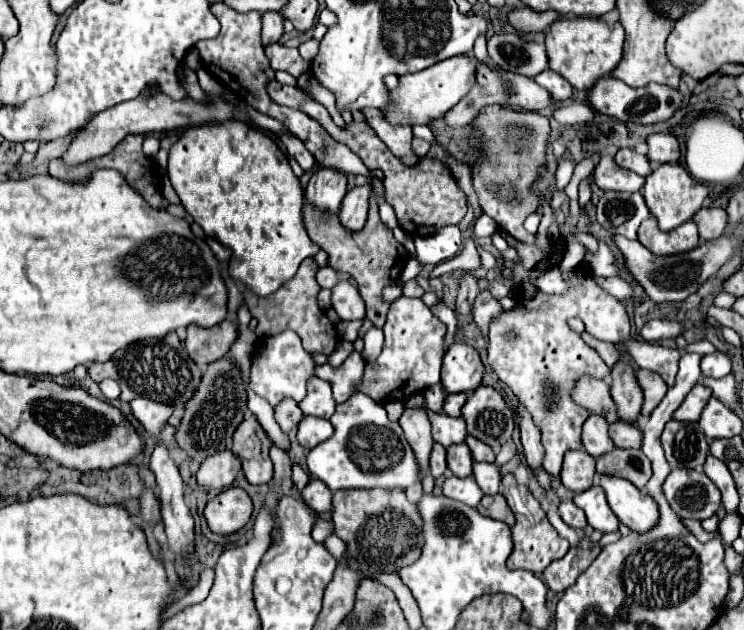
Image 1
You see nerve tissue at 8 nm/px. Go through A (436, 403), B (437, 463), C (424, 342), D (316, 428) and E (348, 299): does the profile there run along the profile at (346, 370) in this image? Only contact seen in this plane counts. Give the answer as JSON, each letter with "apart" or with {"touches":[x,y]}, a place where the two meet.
{"A":"apart","B":"apart","C":{"touches":[362,378]},"D":"apart","E":"apart"}

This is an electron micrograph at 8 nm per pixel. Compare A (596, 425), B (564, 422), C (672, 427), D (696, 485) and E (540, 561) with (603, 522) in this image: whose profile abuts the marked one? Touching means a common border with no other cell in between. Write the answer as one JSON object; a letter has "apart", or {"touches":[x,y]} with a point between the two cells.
{"A":"apart","B":"apart","C":"apart","D":"apart","E":"apart"}

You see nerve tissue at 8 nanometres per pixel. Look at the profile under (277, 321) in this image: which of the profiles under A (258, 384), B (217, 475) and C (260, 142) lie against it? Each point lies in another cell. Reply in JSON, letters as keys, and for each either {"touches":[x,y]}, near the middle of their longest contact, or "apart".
{"A":{"touches":[296,333]},"B":"apart","C":{"touches":[283,283]}}

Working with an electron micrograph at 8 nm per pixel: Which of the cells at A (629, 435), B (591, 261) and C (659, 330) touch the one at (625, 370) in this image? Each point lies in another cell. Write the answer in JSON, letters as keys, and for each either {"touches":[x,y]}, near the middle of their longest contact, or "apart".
{"A":{"touches":[627,422]},"B":"apart","C":"apart"}

